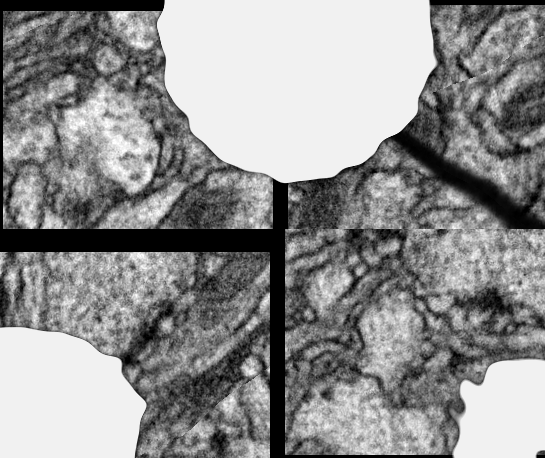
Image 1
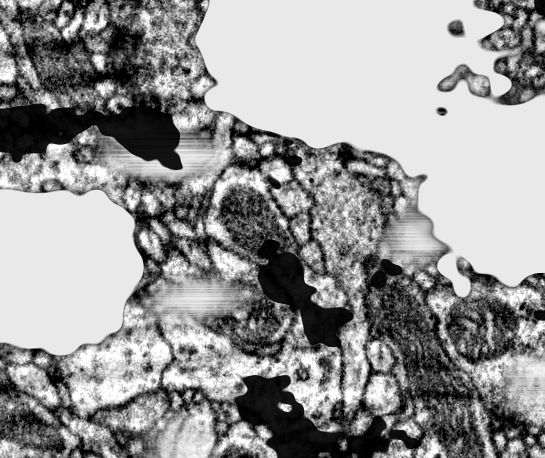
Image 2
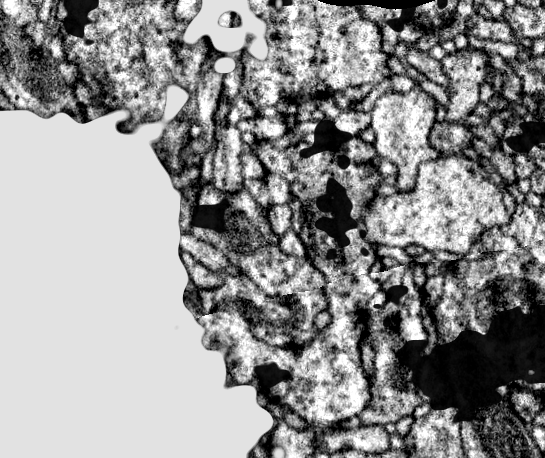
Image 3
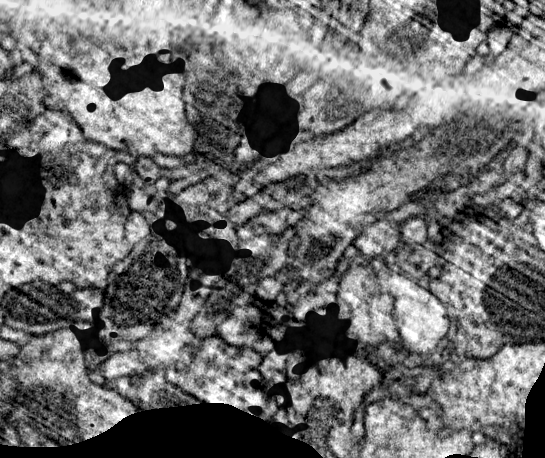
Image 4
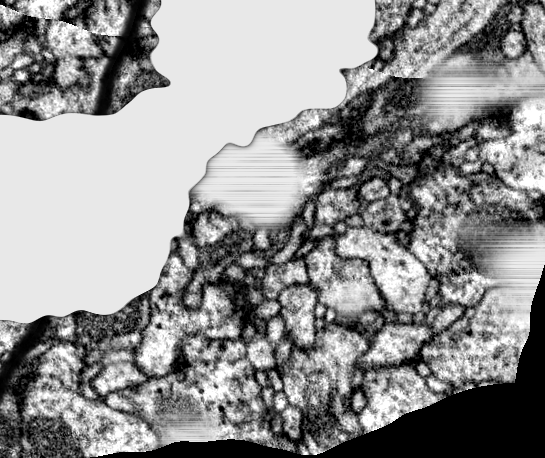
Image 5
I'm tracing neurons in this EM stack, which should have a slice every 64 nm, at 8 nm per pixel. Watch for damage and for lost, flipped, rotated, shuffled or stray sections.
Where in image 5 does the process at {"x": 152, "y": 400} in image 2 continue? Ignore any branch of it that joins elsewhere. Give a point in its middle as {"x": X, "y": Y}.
{"x": 344, "y": 285}

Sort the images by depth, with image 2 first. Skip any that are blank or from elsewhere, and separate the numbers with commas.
2, 3, 1, 5, 4

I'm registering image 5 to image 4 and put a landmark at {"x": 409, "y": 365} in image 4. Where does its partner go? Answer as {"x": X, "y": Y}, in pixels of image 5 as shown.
{"x": 397, "y": 324}

